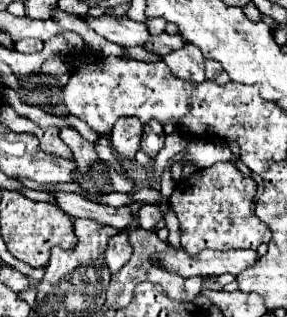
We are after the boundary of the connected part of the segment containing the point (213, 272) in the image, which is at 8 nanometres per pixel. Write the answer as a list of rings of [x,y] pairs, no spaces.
[[[169,244],[169,248],[165,252],[151,256],[151,262],[155,266],[161,266],[163,270],[179,274],[183,278],[191,278],[191,276],[209,278],[209,276],[221,276],[225,272],[237,276],[257,262],[257,252],[255,250],[219,252],[219,250],[207,248],[207,250],[201,250],[201,254],[197,254],[197,256],[189,256],[189,254],[185,254],[185,250],[173,248]]]

